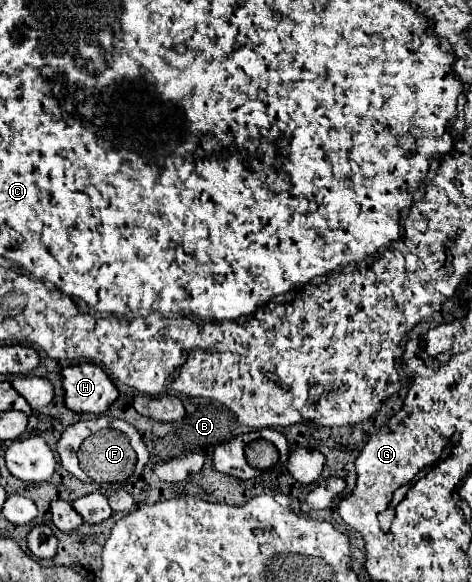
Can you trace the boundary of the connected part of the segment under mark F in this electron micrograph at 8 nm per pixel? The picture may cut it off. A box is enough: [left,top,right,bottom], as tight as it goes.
[78,417,148,483]

